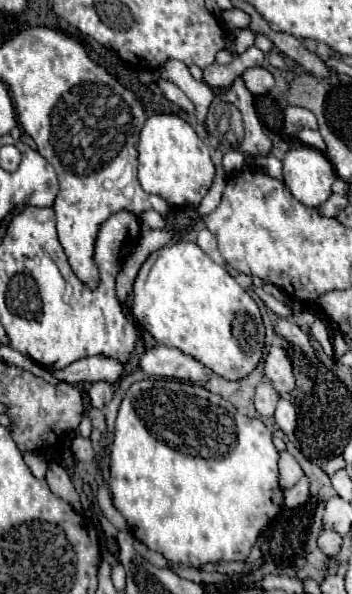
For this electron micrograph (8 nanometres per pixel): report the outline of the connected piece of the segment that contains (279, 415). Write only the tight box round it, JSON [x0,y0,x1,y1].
[274,399,296,433]

